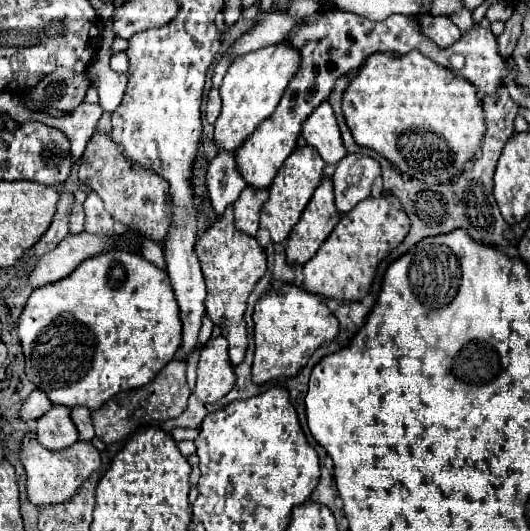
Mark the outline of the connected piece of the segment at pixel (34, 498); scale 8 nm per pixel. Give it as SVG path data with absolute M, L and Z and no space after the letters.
M27 432L23 436L19 458L27 472L27 496L37 508L65 502L67 498L77 494L77 488L83 484L83 480L87 480L87 476L91 476L91 472L101 466L101 454L91 442L75 442L61 452L51 452L37 442L35 432Z

